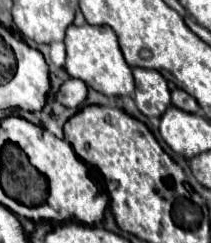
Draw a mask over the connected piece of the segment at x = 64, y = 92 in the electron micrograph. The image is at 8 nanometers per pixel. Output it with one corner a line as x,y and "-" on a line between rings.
76,78
66,80
56,94
56,100
68,108
80,108
86,98
88,98
88,86

